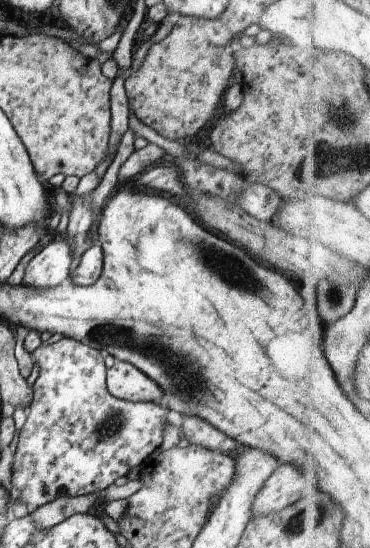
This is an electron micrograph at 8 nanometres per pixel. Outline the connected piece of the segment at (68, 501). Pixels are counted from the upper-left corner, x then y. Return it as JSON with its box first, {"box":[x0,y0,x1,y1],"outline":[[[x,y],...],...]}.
{"box":[29,492,102,531],"outline":[[[93,492],[81,497],[63,496],[54,502],[38,507],[29,515],[29,518],[33,520],[37,530],[48,531],[75,514],[88,513],[99,500],[100,495],[102,492]]]}

